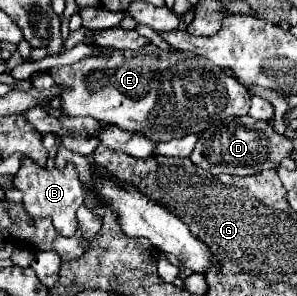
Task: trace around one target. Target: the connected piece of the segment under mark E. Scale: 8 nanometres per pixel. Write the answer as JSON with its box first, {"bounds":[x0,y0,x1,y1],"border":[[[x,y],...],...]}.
{"bounds":[51,45,251,141],"border":[[[147,45],[137,51],[113,51],[111,55],[85,57],[79,63],[51,71],[55,83],[71,87],[63,93],[61,111],[89,115],[121,129],[145,131],[153,141],[169,141],[187,133],[203,133],[227,117],[247,115],[251,95],[235,77],[229,77],[211,61],[187,51],[161,51]]]}

